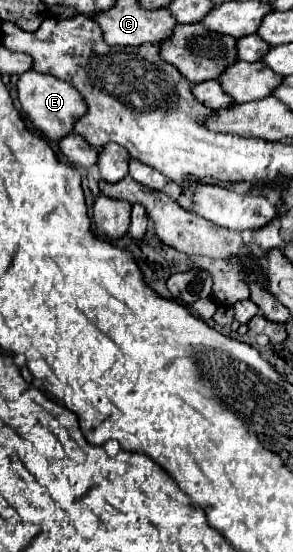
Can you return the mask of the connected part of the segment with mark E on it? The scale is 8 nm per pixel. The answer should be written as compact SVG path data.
M28 71L22 73L18 79L18 99L22 105L24 115L28 117L28 121L44 133L46 139L50 141L60 141L66 135L70 135L74 131L74 123L78 119L82 119L88 111L88 105L84 101L84 97L80 95L80 91L76 87L72 87L66 81L60 81L52 75L44 75L38 71Z

